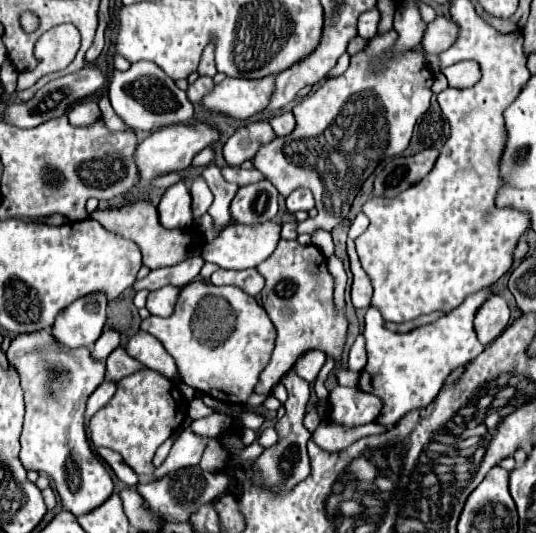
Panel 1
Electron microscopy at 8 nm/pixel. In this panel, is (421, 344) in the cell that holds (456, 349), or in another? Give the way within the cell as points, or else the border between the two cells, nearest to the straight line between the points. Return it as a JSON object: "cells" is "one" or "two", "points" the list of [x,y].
{"cells":"one","points":[[432,344]]}

